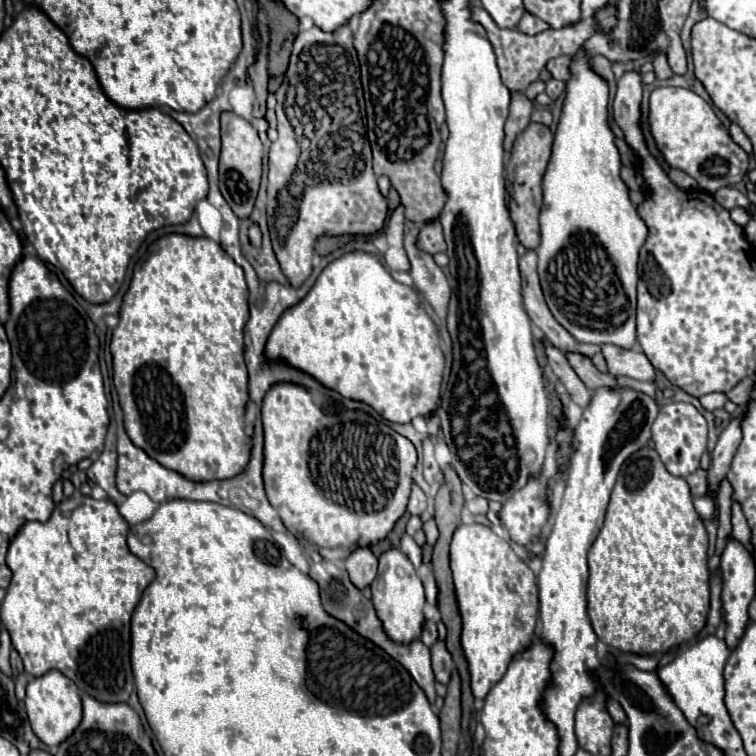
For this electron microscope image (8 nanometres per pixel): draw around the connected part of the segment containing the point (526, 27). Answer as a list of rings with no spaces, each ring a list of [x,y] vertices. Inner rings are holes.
[[[525,13],[525,15],[521,17],[521,23],[519,23],[517,29],[523,31],[523,33],[527,33],[527,35],[537,35],[537,31],[545,31],[545,29],[549,29],[549,25],[547,25],[545,21],[537,19],[535,15]]]

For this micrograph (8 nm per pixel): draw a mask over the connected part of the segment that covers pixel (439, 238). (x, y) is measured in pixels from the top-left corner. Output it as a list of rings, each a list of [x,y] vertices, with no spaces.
[[[437,219],[431,223],[425,223],[421,227],[421,249],[425,253],[431,253],[431,255],[447,249],[445,239],[443,239],[443,229],[441,229],[441,223]]]

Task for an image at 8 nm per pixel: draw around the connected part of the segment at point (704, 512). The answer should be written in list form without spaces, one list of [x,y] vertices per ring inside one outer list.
[[[709,493],[705,497],[695,497],[693,504],[697,513],[703,517],[703,519],[713,519],[715,517],[715,499],[709,497]]]

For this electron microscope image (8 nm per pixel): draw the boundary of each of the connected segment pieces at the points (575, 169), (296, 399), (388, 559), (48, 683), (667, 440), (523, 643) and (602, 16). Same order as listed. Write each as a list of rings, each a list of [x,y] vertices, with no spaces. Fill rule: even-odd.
[[[579,47],[569,65],[571,77],[565,83],[565,101],[559,117],[559,125],[553,139],[553,149],[547,171],[543,177],[543,204],[541,243],[539,255],[539,279],[545,293],[545,301],[553,317],[563,325],[577,343],[613,343],[625,349],[633,349],[637,341],[635,333],[635,285],[637,285],[639,249],[647,239],[647,225],[637,213],[637,207],[629,199],[629,189],[621,179],[621,157],[615,147],[615,135],[607,121],[609,85],[595,73],[585,49]]]
[[[297,383],[271,385],[263,399],[261,417],[265,429],[265,491],[287,531],[293,533],[303,547],[317,549],[321,557],[333,561],[345,559],[353,547],[369,547],[387,537],[407,509],[411,471],[417,463],[415,447],[407,437],[359,409],[327,415],[313,403],[311,391]]]
[[[389,549],[379,557],[379,573],[371,583],[371,591],[377,615],[381,615],[383,627],[391,639],[397,639],[399,643],[409,643],[421,635],[425,593],[421,579],[405,553],[401,553],[399,549]]]
[[[51,669],[45,675],[29,681],[25,707],[35,735],[49,747],[57,747],[57,743],[61,743],[61,739],[67,739],[77,729],[77,723],[81,723],[79,689],[69,677],[65,677],[57,669]]]
[[[667,403],[659,409],[659,415],[651,427],[655,449],[665,463],[667,471],[677,477],[689,477],[699,469],[701,455],[707,449],[707,421],[699,409],[691,403]]]
[[[461,523],[455,529],[449,561],[463,621],[461,645],[469,663],[471,689],[477,699],[485,699],[489,687],[505,675],[513,655],[523,651],[535,635],[539,609],[535,575],[505,539],[479,523]]]
[[[607,5],[605,9],[607,9],[607,11],[597,11],[595,15],[597,15],[597,19],[599,19],[599,25],[601,25],[605,31],[609,31],[609,29],[617,23],[617,19],[615,19],[615,7],[613,7],[613,5]]]

